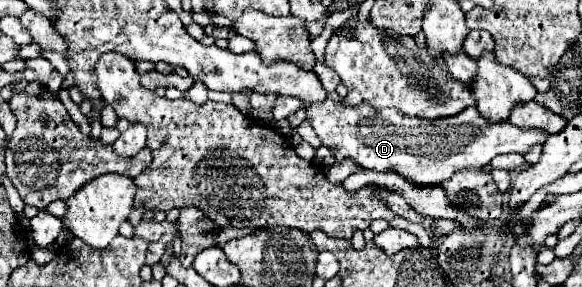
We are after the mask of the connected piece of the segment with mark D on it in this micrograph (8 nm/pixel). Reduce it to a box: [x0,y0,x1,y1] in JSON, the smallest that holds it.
[307,98,547,188]

